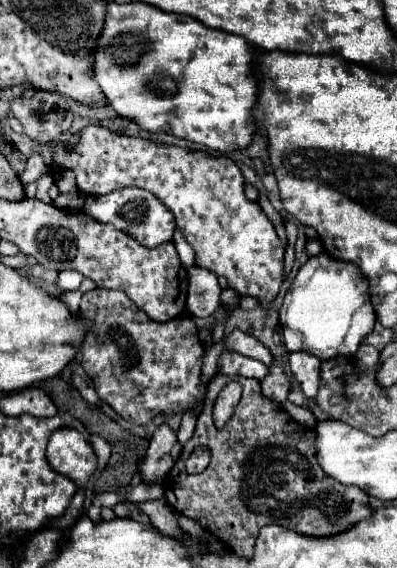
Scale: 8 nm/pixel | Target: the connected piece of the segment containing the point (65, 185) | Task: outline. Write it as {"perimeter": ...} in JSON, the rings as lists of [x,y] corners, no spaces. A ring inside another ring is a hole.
{"perimeter":[[[60,170],[56,176],[56,186],[60,192],[76,192],[76,188],[72,188],[74,182],[74,172],[72,170]]]}

